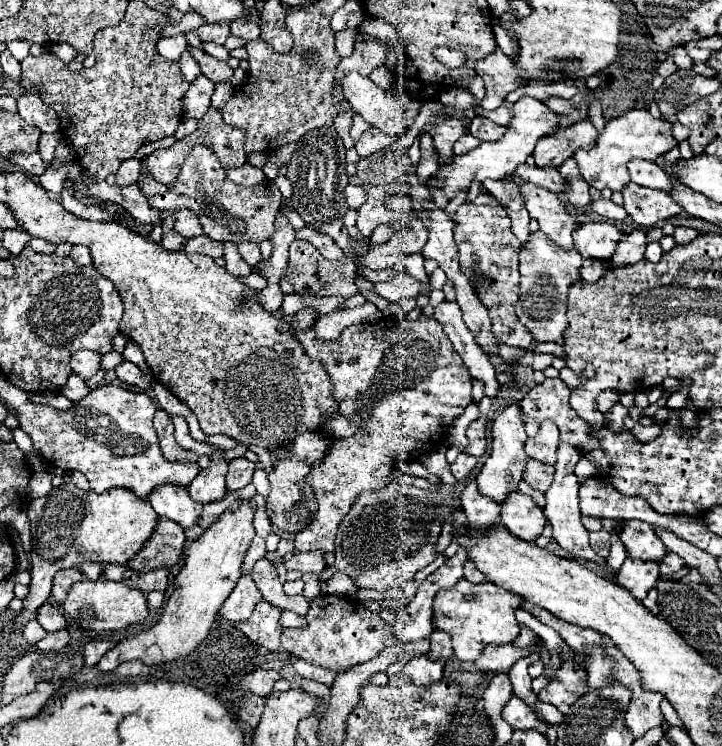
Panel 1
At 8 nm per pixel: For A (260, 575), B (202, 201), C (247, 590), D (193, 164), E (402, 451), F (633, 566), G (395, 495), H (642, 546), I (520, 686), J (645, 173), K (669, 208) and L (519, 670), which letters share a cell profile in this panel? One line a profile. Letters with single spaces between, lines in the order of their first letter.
A
B D
C
E
F
G
H
I L
J
K

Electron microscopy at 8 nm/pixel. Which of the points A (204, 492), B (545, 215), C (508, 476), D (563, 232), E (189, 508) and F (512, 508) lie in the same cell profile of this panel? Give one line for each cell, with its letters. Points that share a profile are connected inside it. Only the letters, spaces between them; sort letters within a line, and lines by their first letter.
A
B D
C
E
F

